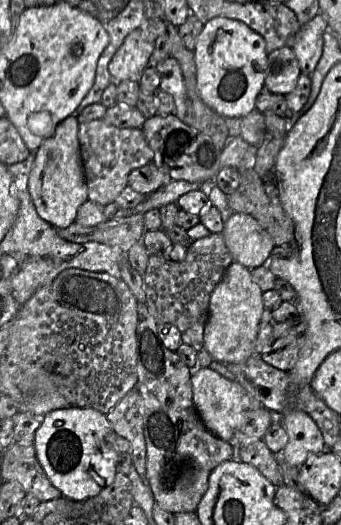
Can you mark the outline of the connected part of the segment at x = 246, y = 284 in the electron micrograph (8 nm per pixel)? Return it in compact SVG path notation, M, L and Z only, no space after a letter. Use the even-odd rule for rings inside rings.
M233 262L215 287L209 302L209 316L204 329L204 349L214 361L243 363L254 353L254 346L265 307L263 291L252 279L250 269Z

